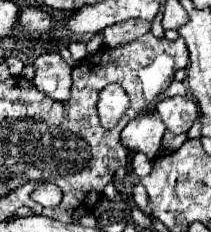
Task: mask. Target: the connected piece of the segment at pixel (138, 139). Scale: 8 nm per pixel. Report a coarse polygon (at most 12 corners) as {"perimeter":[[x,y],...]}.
{"perimeter":[[156,111],[124,127],[128,149],[150,159],[158,155],[164,123]]}

